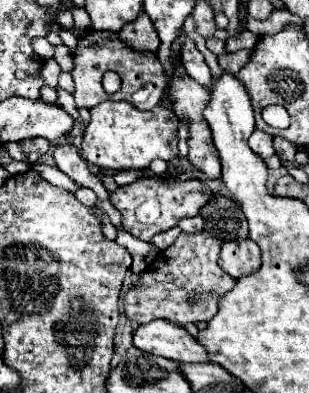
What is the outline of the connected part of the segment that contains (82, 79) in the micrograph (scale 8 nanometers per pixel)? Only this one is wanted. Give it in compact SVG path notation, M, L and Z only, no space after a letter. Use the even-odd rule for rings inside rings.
M86 31L80 35L78 39L78 45L76 45L76 53L72 55L74 59L74 69L70 71L72 79L74 79L74 101L76 101L76 107L96 107L98 103L106 101L106 99L112 99L112 101L130 101L134 95L144 83L152 83L154 87L158 87L156 91L156 97L152 97L152 107L160 105L164 93L166 93L166 77L164 77L164 67L158 59L156 53L152 51L136 51L132 47L128 47L120 37L118 33L112 33L112 31ZM106 71L114 71L120 75L122 79L122 87L118 93L114 95L108 95L104 89L102 89L102 75Z

